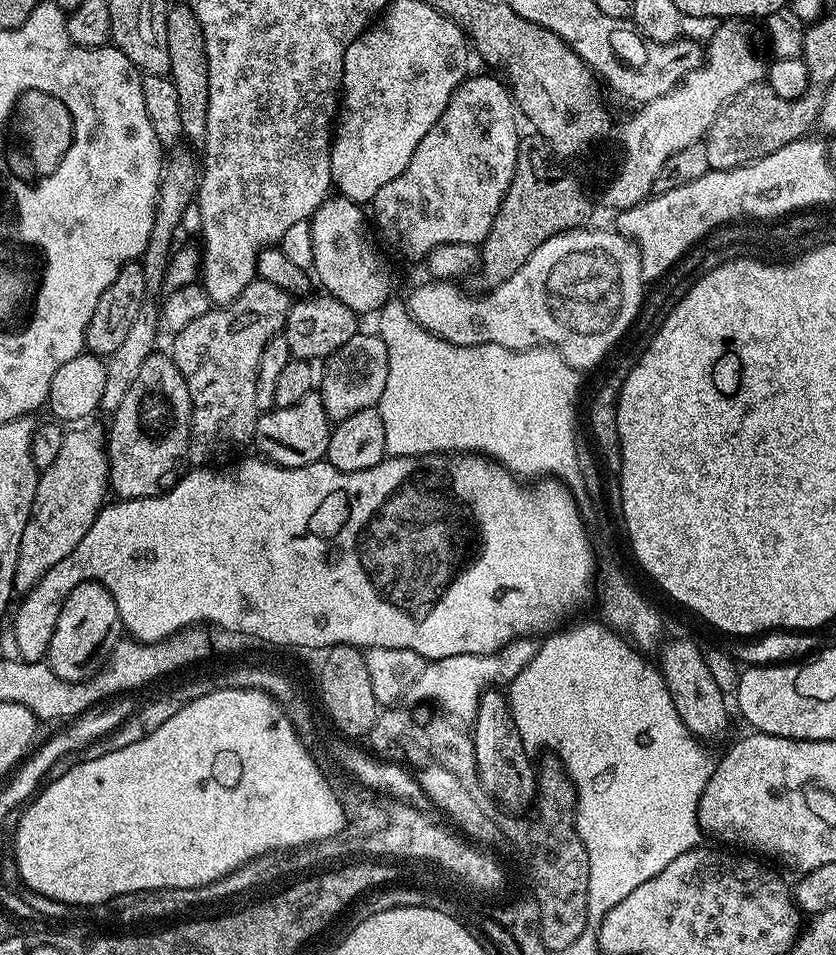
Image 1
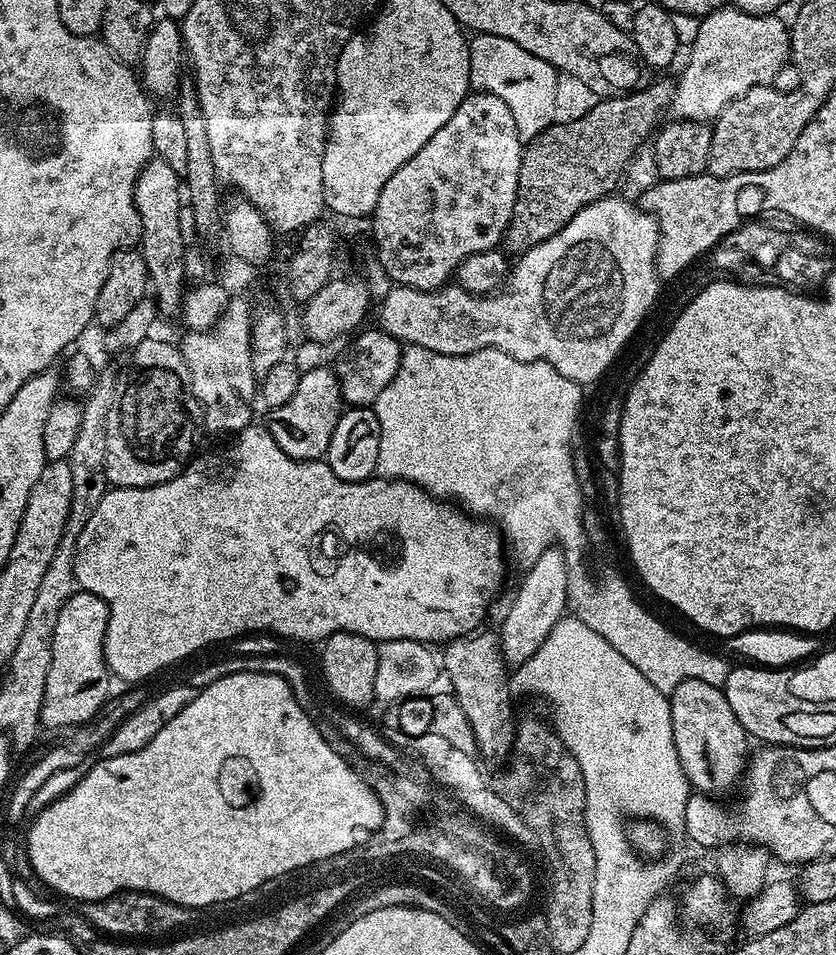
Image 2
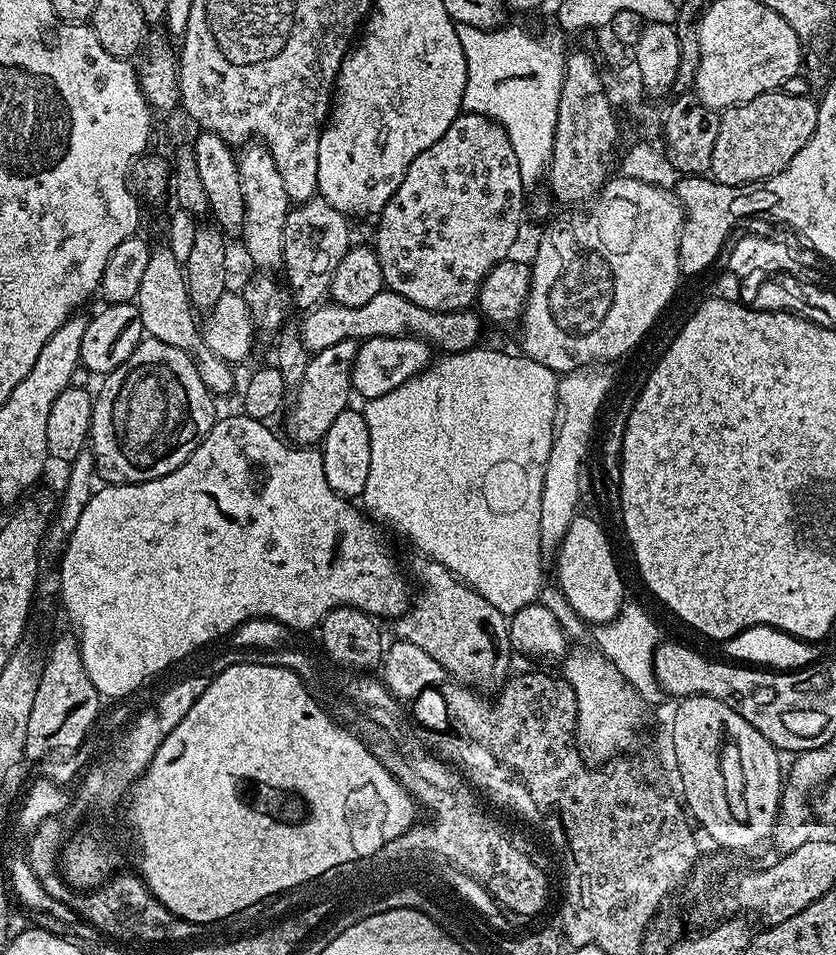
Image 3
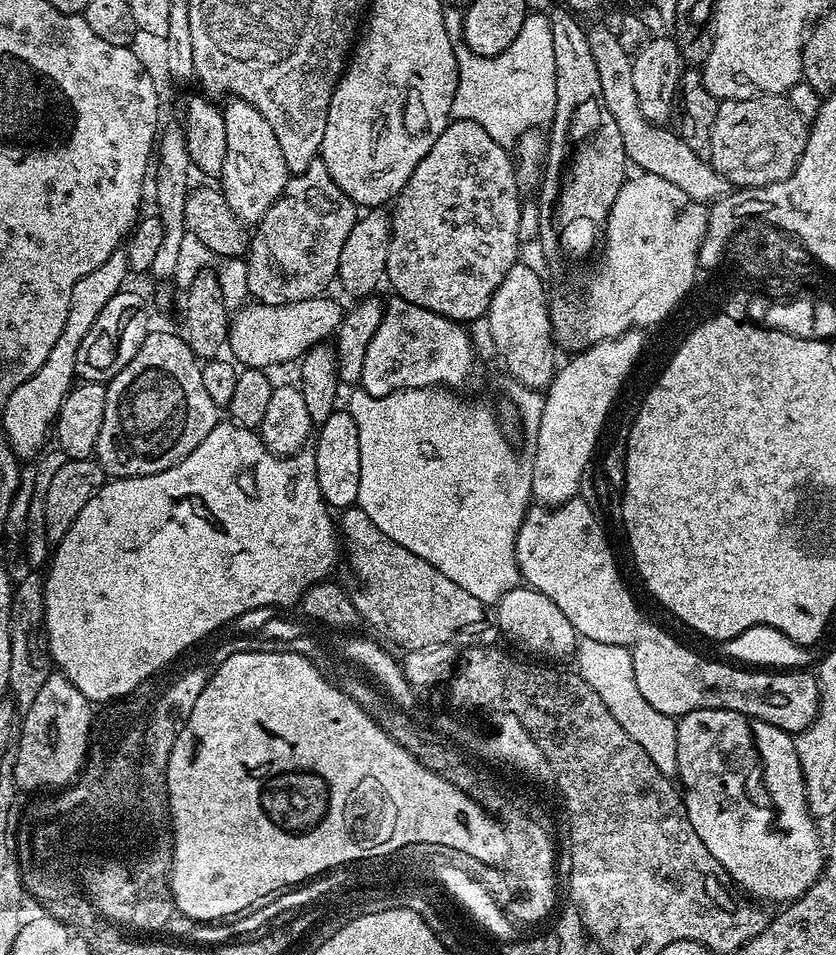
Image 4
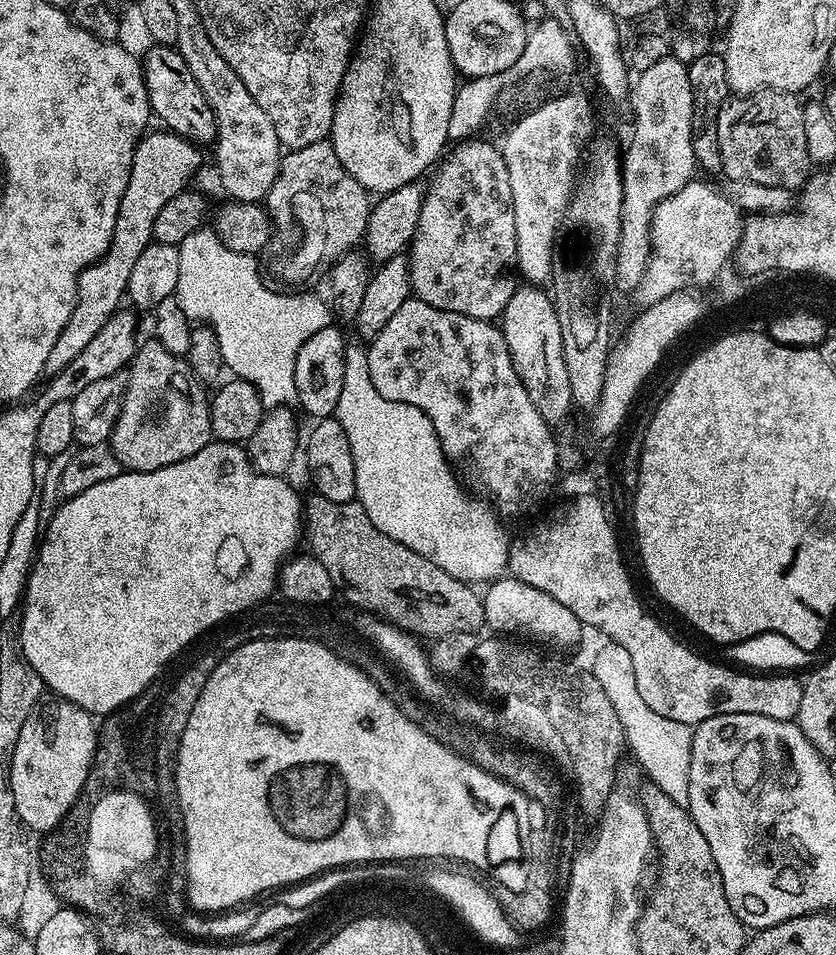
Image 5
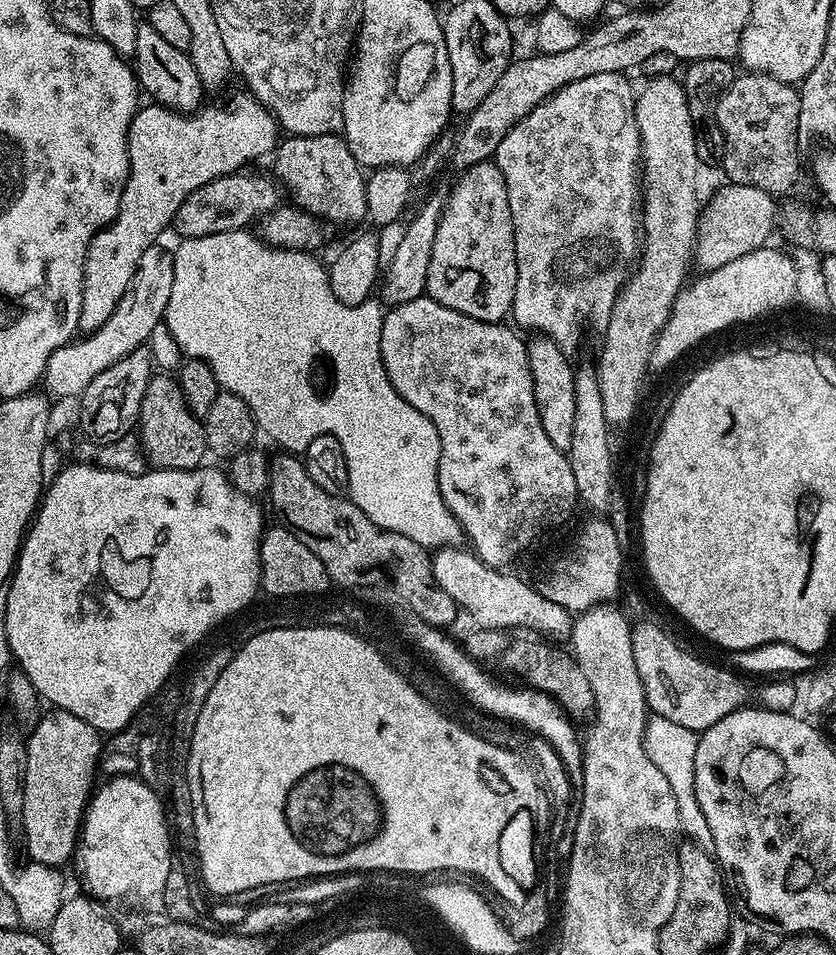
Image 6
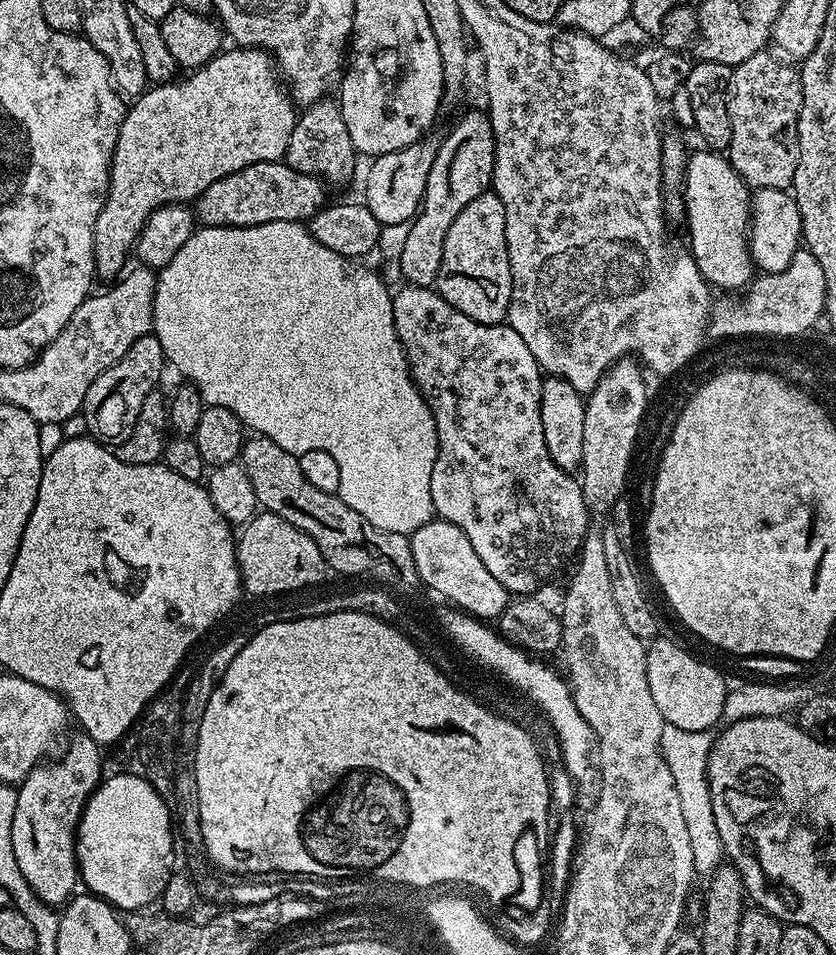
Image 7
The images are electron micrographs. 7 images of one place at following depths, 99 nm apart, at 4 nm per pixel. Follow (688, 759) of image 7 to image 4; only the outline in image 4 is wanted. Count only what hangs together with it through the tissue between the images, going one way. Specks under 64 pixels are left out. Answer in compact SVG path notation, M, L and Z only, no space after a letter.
M581 639L576 646L574 668L602 698L602 702L606 704L610 714L617 719L626 734L629 734L630 738L634 738L638 746L649 754L650 760L654 762L658 770L671 776L675 775L677 773L678 744L676 720L655 710L654 706L651 706L639 693L631 652L627 648L610 642Z

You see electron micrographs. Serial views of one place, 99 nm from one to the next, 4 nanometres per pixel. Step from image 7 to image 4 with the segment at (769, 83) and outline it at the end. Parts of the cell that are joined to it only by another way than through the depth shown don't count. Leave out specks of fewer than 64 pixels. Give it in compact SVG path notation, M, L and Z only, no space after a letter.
M783 95L753 96L751 100L721 100L716 105L714 130L710 134L710 146L706 156L714 170L722 174L737 189L764 188L774 182L782 182L794 174L796 163L802 158L808 141L809 125L790 106Z

